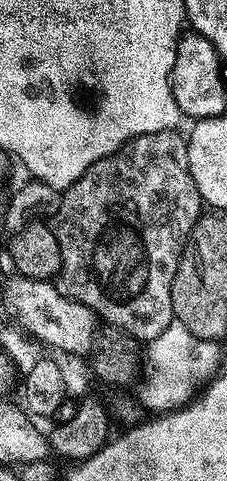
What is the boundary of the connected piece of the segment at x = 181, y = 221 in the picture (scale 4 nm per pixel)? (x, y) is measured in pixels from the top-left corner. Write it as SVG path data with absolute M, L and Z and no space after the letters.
M176 131L152 132L143 134L129 140L126 144L118 148L111 156L105 156L99 162L95 162L87 171L74 182L67 193L65 200L69 203L69 221L65 224L65 232L56 233L58 246L61 255L61 269L55 277L55 285L62 296L67 296L73 300L81 301L87 305L91 311L95 312L103 321L114 324L114 329L120 330L124 335L138 341L148 342L155 339L167 328L169 324L174 323L173 307L171 306L171 282L175 278L177 263L181 257L181 250L185 246L185 239L193 229L193 223L197 217L202 215L203 201L196 189L195 182L191 178L191 170L187 162L186 141L176 136Z

